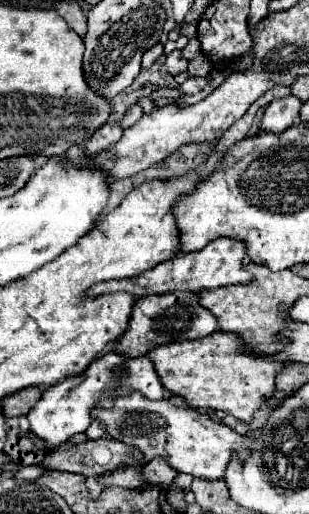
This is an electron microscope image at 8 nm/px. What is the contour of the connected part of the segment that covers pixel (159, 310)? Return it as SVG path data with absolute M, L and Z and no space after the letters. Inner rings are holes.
M173 291L173 293L149 295L149 297L145 295L135 301L129 327L125 335L119 339L117 351L121 351L121 355L141 357L159 345L185 341L185 339L201 339L215 331L219 331L217 319L213 317L213 313L209 313L209 309L201 307L199 295L189 291Z

